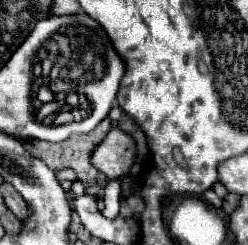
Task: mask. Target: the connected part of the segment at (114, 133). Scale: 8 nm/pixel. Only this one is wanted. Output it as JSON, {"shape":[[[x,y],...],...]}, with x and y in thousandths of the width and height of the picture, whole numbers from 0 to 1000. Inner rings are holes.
{"shape":[[[452,518],[419,559],[403,600],[371,624],[371,665],[387,690],[427,706],[435,731],[508,722],[548,665],[548,576],[532,551],[484,518]]]}

